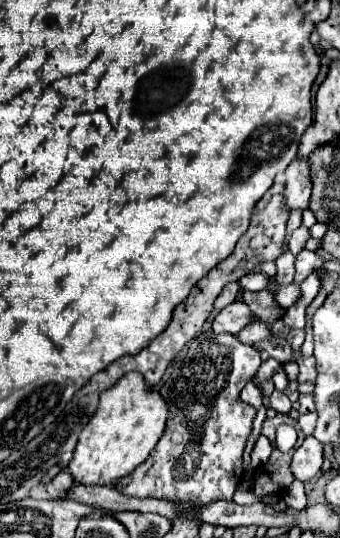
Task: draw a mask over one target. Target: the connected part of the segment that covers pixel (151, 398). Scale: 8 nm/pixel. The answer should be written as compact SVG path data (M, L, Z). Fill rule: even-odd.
M125 374L111 390L99 398L99 410L83 428L73 460L67 466L77 484L83 486L115 486L117 480L131 474L147 460L159 442L167 420L167 404L159 392L149 392L139 374Z

